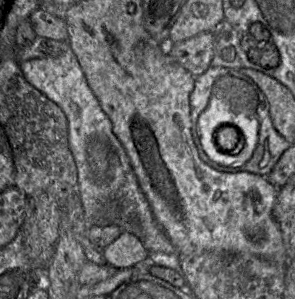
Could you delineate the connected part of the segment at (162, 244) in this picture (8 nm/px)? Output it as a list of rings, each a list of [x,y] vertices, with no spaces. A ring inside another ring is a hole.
[[[69,47],[57,57],[30,59],[19,63],[24,78],[56,103],[68,120],[68,142],[77,169],[77,192],[88,227],[123,225],[143,243],[148,261],[181,273],[178,252],[156,221],[142,192],[129,157],[112,130],[112,123],[90,89],[80,64]],[[122,220],[134,223],[121,224]]]

